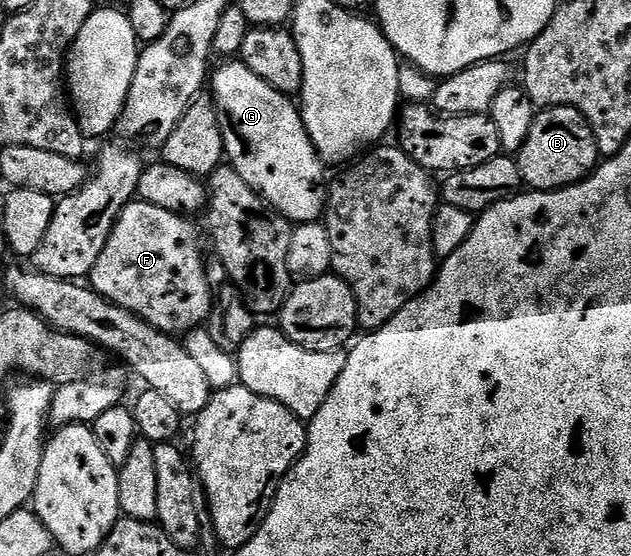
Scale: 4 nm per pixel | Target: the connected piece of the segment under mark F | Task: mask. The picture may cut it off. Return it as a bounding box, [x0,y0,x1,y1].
[87,201,215,333]

